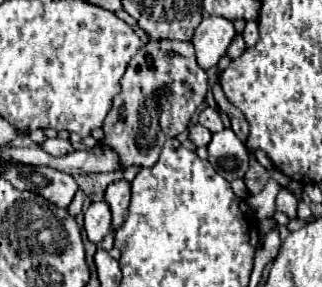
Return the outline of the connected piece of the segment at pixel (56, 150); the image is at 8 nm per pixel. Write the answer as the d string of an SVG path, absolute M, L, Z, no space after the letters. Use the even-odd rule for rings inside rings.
M46 138L42 144L40 144L48 154L52 156L64 156L68 152L72 152L74 148L70 146L68 140L62 140L62 138Z

